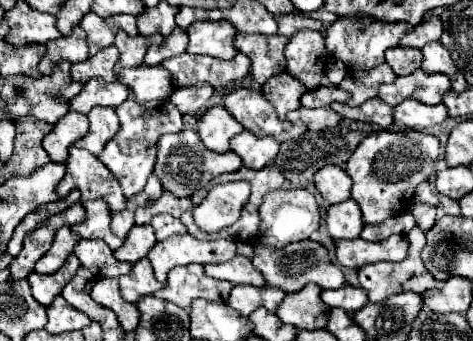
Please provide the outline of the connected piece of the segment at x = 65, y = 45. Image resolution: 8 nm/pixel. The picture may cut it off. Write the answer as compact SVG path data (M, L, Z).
M75 26L69 36L61 36L57 40L47 42L47 54L39 62L39 72L41 74L51 74L51 68L59 60L69 60L69 62L83 62L87 60L87 36L81 30L81 26Z

